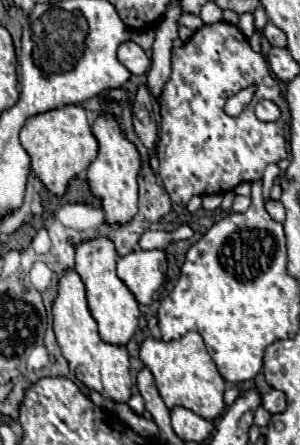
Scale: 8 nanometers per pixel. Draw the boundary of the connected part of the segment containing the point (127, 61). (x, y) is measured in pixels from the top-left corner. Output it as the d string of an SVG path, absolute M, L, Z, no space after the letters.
M124 41L118 47L118 61L132 73L132 75L144 75L148 71L150 59L146 57L146 53L142 51L140 45L136 45L134 41Z

